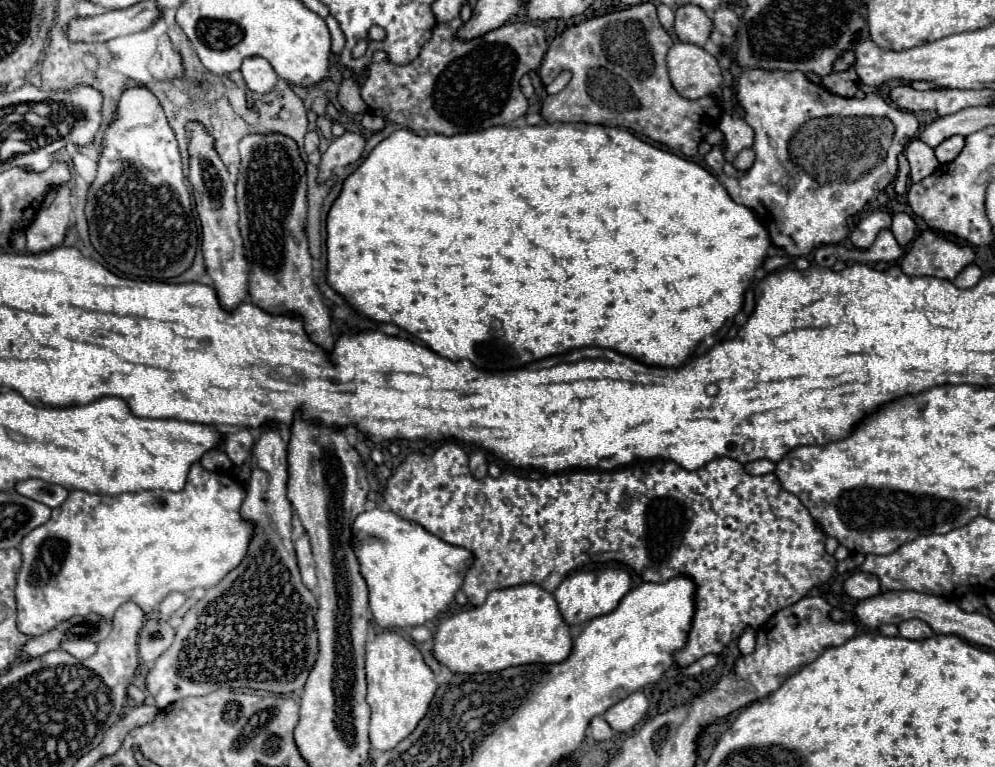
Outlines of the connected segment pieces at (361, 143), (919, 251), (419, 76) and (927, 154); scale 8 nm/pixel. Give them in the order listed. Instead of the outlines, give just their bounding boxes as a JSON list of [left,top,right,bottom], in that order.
[[317,132,365,184],[899,230,975,280],[361,18,547,136],[905,138,939,184]]

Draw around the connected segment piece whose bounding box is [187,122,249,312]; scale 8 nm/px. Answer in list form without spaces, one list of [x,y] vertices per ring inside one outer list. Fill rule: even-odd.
[[[189,122],[187,130],[191,134],[189,154],[191,154],[191,168],[189,168],[189,182],[193,186],[195,204],[203,228],[203,256],[205,256],[205,270],[213,280],[213,288],[217,292],[219,304],[233,312],[239,304],[247,300],[247,274],[249,266],[243,254],[243,240],[239,234],[239,214],[235,202],[235,184],[229,178],[225,164],[219,160],[215,152],[215,140],[207,134],[207,130],[199,122]]]

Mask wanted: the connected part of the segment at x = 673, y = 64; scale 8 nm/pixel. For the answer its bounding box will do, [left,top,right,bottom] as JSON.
[667,42,723,100]

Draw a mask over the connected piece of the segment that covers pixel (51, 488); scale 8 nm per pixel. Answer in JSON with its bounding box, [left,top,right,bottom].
[15,480,69,508]

